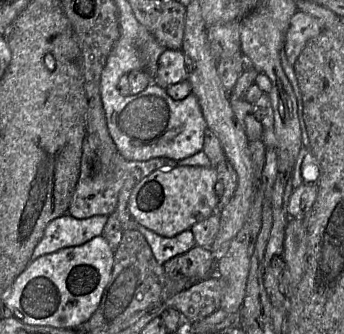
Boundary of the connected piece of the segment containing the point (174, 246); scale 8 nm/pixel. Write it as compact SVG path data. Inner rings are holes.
M139 223L136 224L136 230L144 235L156 260L161 265L174 257L185 254L196 246L194 234L190 229L171 238L163 237Z

